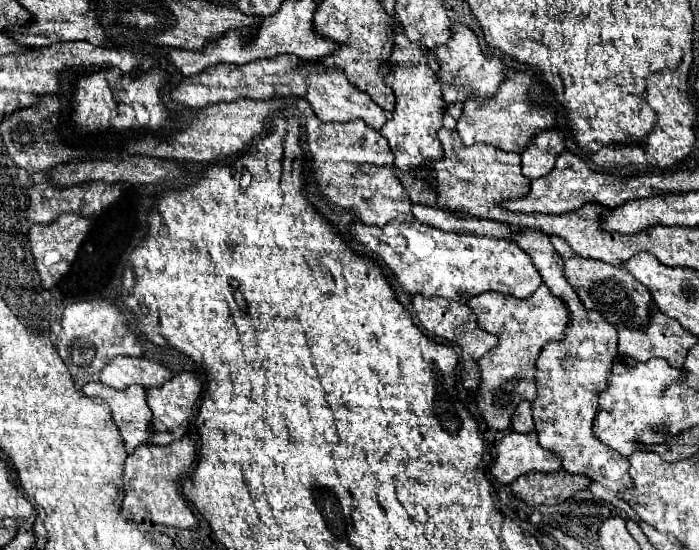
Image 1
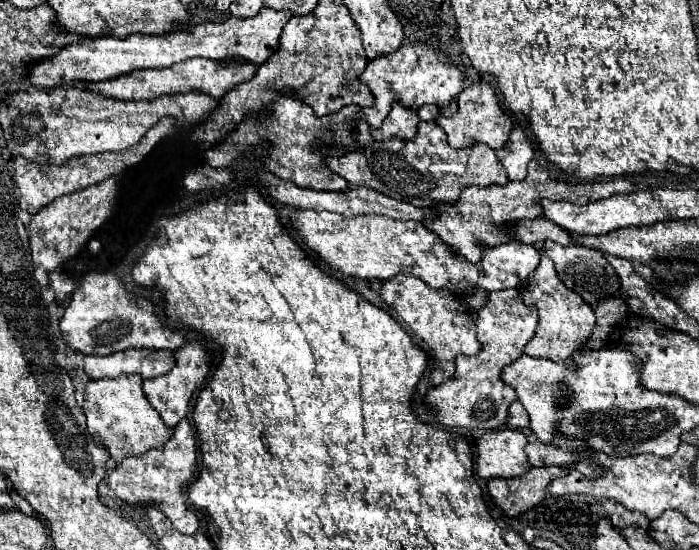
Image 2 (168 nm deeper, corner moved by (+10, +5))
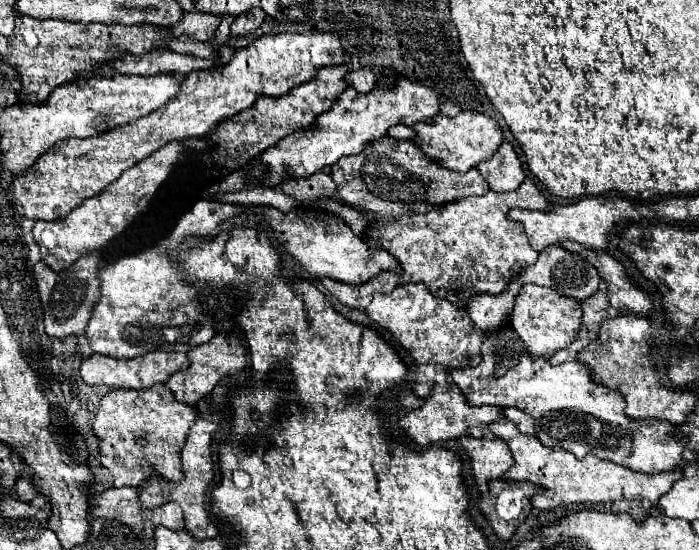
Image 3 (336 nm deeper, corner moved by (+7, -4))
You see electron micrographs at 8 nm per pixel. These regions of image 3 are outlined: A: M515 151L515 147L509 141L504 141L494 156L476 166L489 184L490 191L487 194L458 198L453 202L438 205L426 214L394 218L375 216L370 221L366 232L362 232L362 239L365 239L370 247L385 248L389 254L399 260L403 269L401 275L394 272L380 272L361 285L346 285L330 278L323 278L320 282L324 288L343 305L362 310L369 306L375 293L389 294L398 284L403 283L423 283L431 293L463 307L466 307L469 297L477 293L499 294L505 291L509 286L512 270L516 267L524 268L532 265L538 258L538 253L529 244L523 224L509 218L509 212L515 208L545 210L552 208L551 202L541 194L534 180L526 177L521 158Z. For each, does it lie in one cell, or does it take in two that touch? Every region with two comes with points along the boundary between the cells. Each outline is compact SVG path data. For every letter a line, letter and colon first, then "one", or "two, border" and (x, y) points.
A: two, border (525, 176), (515, 189), (490, 191)

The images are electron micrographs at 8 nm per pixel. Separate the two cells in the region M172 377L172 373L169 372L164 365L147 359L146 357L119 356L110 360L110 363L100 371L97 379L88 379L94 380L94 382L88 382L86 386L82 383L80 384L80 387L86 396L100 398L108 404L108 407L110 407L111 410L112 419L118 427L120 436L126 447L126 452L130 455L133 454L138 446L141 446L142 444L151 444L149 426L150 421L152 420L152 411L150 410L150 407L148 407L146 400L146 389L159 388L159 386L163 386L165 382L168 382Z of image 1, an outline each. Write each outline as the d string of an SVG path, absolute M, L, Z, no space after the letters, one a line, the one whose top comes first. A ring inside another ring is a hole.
M114 357L100 371L97 380L113 390L124 391L129 386L159 388L172 379L173 375L164 365L146 357Z
M97 379L88 380L94 380L94 382L88 382L86 386L83 383L80 384L82 392L84 392L86 396L100 398L108 404L112 419L118 427L128 455L133 454L134 450L142 444L151 444L149 426L152 420L152 411L150 407L148 407L146 400L146 389L139 385L133 385L124 391L113 390L113 388L101 384Z

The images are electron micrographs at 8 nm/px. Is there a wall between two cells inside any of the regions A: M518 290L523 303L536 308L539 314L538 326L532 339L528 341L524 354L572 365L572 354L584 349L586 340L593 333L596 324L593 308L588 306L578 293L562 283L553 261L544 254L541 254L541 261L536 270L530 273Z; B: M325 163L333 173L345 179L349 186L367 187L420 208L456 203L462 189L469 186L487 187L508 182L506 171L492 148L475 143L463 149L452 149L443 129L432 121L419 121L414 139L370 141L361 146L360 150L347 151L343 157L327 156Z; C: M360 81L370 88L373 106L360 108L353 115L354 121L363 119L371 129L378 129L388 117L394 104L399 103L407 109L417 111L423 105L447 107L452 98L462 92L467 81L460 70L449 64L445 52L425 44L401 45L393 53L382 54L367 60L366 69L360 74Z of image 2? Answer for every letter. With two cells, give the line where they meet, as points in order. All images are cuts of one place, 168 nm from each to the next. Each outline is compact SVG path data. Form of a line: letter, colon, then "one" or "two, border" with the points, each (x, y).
A: one
B: one
C: one

